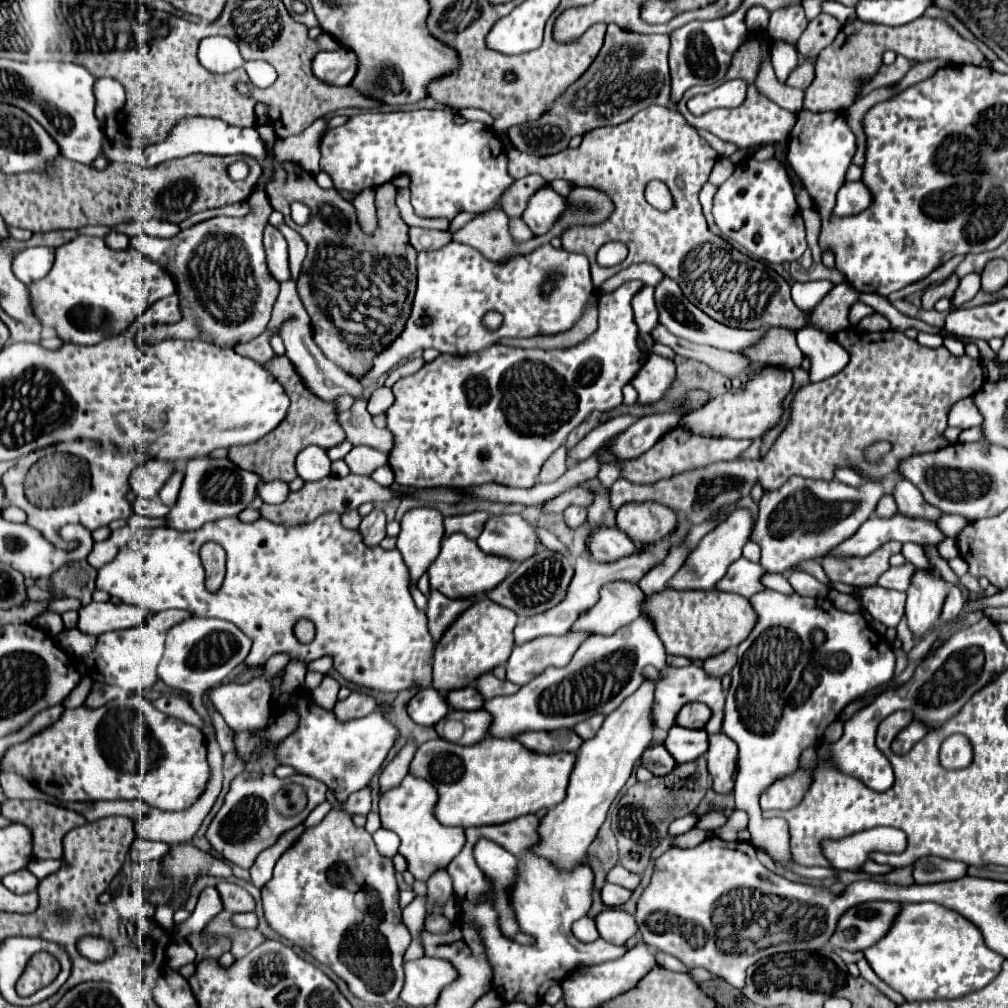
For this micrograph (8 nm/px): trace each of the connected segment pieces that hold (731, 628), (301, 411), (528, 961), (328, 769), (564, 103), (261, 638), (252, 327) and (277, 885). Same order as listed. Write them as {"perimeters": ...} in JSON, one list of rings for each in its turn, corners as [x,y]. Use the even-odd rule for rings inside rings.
{"perimeters":[[[[665,588],[643,602],[643,612],[653,618],[667,654],[679,654],[689,660],[707,660],[709,656],[717,656],[739,646],[749,638],[759,618],[745,596],[719,590],[675,592]]],[[[297,400],[287,410],[285,420],[275,430],[271,430],[269,434],[265,434],[265,438],[253,442],[253,444],[231,446],[227,458],[231,462],[235,462],[237,466],[241,466],[243,470],[251,470],[251,472],[259,474],[263,482],[277,480],[277,478],[283,480],[283,482],[291,482],[291,480],[297,478],[295,458],[303,448],[315,444],[315,446],[321,446],[321,448],[329,450],[329,448],[341,444],[343,440],[345,440],[345,430],[337,422],[337,404],[335,402]]],[[[529,814],[529,816],[521,816],[513,822],[505,822],[501,826],[477,826],[477,828],[467,828],[465,830],[465,846],[461,850],[461,854],[457,854],[457,858],[453,858],[453,862],[447,866],[447,872],[453,880],[453,892],[455,892],[455,900],[457,900],[457,906],[461,908],[461,916],[467,918],[467,922],[477,928],[477,934],[481,938],[481,942],[485,942],[485,954],[487,954],[487,960],[493,968],[493,988],[495,992],[505,1000],[505,1002],[515,1002],[515,1000],[521,1000],[521,1002],[527,1002],[531,1004],[533,998],[535,1000],[541,1000],[545,996],[545,992],[553,986],[553,984],[561,984],[565,980],[565,976],[569,976],[573,972],[573,968],[583,962],[583,964],[601,964],[601,962],[607,962],[607,960],[615,960],[619,956],[623,956],[629,948],[627,946],[617,946],[606,942],[599,937],[595,942],[582,943],[579,940],[575,940],[575,936],[571,934],[571,924],[575,920],[579,920],[581,916],[585,916],[591,908],[591,892],[593,892],[593,882],[595,882],[595,876],[593,876],[593,870],[589,866],[589,860],[583,858],[573,870],[561,870],[557,868],[549,858],[545,856],[539,856],[539,854],[533,854],[533,842],[539,840],[539,832],[537,832],[537,826],[541,824],[541,820],[535,816],[535,814]],[[479,836],[485,836],[497,844],[501,844],[503,848],[507,848],[507,852],[511,852],[517,860],[519,860],[519,872],[517,872],[517,878],[515,878],[515,884],[511,886],[509,890],[509,906],[517,918],[517,924],[519,924],[519,930],[525,932],[525,934],[533,934],[535,936],[535,944],[533,946],[521,946],[517,944],[515,940],[509,940],[497,926],[499,926],[499,912],[495,910],[495,904],[493,900],[491,902],[485,902],[481,898],[485,898],[485,894],[489,896],[493,890],[493,882],[481,872],[481,868],[477,866],[475,858],[473,858],[473,844],[477,842]]],[[[281,670],[269,680],[271,704],[277,704],[279,710],[285,708],[285,710],[297,712],[299,724],[293,730],[293,734],[289,734],[285,740],[275,744],[273,754],[279,764],[291,766],[295,768],[295,772],[309,774],[325,782],[327,788],[335,794],[337,802],[343,804],[353,792],[365,788],[369,780],[373,778],[373,774],[381,768],[383,760],[387,758],[387,752],[391,750],[395,742],[397,728],[389,724],[389,720],[385,720],[379,712],[371,712],[363,718],[341,722],[333,710],[321,708],[309,694],[303,694],[305,688],[301,688],[301,692],[297,690],[297,694],[295,692],[279,694],[283,676],[285,676],[285,670]]],[[[609,26],[605,44],[587,72],[573,82],[547,112],[543,112],[543,118],[509,128],[509,142],[521,152],[551,156],[565,150],[573,136],[583,136],[601,126],[627,122],[647,106],[657,104],[671,108],[671,76],[667,54],[669,36],[665,34],[637,34],[619,26]]],[[[333,512],[323,514],[317,520],[313,520],[309,524],[299,524],[299,526],[283,526],[283,524],[269,522],[265,518],[259,518],[257,522],[251,522],[251,524],[243,524],[243,522],[239,522],[239,518],[221,518],[221,520],[203,524],[201,530],[193,530],[193,532],[177,532],[173,528],[139,528],[139,530],[135,530],[131,542],[125,548],[121,548],[119,554],[109,564],[99,568],[99,576],[97,576],[97,588],[105,590],[111,596],[117,596],[125,604],[135,604],[135,606],[141,606],[143,610],[149,610],[149,612],[163,612],[163,610],[171,610],[171,608],[181,608],[181,610],[193,612],[193,616],[213,616],[213,618],[233,622],[237,628],[241,628],[253,640],[253,650],[249,652],[249,658],[245,660],[247,666],[263,666],[277,652],[289,652],[293,658],[301,658],[301,660],[307,660],[307,662],[311,662],[315,658],[321,658],[325,654],[331,654],[333,660],[335,660],[333,668],[339,670],[347,680],[351,680],[355,684],[361,684],[365,688],[385,690],[385,692],[407,690],[407,688],[411,688],[415,684],[419,688],[425,688],[425,686],[431,684],[433,638],[431,638],[431,634],[427,630],[427,616],[425,616],[425,612],[419,612],[415,608],[415,602],[413,602],[411,592],[409,592],[407,586],[409,586],[409,572],[407,572],[407,566],[405,566],[401,554],[397,550],[383,550],[381,546],[375,546],[375,548],[365,546],[363,540],[361,540],[361,534],[357,530],[351,530],[351,532],[345,530],[341,526],[339,514],[333,514]],[[205,542],[217,542],[227,552],[227,574],[225,574],[225,580],[223,580],[221,588],[217,592],[213,592],[213,594],[205,586],[205,570],[203,570],[201,558],[199,558],[199,550],[201,550],[201,546]],[[301,618],[311,620],[315,624],[315,628],[317,628],[317,636],[315,636],[315,640],[311,644],[301,644],[297,640],[295,632],[293,632],[297,620],[301,620]]],[[[255,190],[249,204],[255,204],[253,210],[241,218],[211,218],[181,230],[169,240],[147,234],[131,238],[131,244],[141,254],[169,270],[181,304],[181,322],[171,326],[145,326],[139,340],[153,344],[173,336],[235,348],[239,342],[249,342],[265,332],[279,294],[279,282],[269,274],[263,248],[263,228],[269,224],[267,220],[273,208],[265,190]]],[[[333,806],[331,812],[313,828],[305,828],[299,840],[277,860],[273,878],[261,888],[263,910],[269,926],[283,938],[301,946],[317,962],[329,966],[349,984],[349,990],[367,1004],[395,1002],[403,988],[403,954],[411,942],[411,934],[401,920],[399,890],[391,858],[383,858],[371,834],[357,828],[351,816]]]]}

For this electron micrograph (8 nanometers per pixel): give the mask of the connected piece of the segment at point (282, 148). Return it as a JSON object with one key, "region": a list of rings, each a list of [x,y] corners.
{"region":[[[317,120],[317,122],[313,122],[313,126],[309,126],[297,136],[277,139],[274,146],[275,160],[277,162],[291,160],[315,176],[319,172],[319,144],[317,144],[317,140],[319,140],[319,134],[323,132],[325,124],[327,124],[325,120]]]}

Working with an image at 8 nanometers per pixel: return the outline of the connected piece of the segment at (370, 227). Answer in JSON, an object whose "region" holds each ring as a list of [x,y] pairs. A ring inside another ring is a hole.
{"region":[[[363,190],[353,200],[353,206],[357,210],[357,218],[361,222],[361,228],[367,234],[373,232],[377,227],[377,216],[375,206],[375,190]]]}

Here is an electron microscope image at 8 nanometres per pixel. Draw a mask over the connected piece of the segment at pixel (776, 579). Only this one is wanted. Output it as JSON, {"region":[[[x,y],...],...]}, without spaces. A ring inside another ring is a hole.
{"region":[[[769,574],[765,578],[765,586],[767,588],[773,588],[773,590],[777,590],[781,594],[795,594],[793,586],[787,582],[787,578],[783,574]]]}

